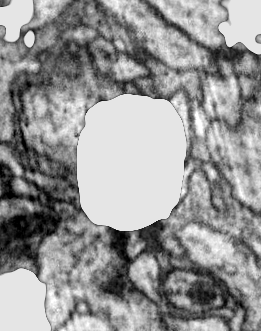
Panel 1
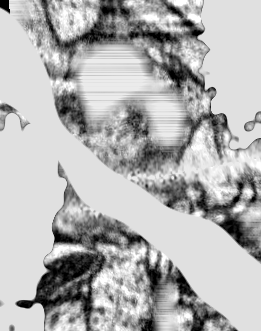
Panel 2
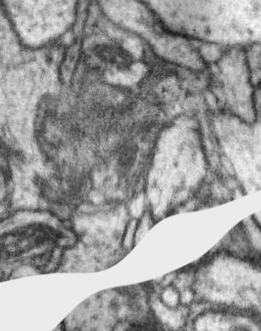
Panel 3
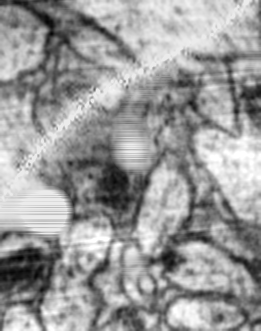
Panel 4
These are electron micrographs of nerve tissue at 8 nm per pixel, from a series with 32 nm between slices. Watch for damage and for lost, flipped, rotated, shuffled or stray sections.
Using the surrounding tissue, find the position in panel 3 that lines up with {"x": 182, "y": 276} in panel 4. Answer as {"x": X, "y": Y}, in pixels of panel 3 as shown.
{"x": 206, "y": 291}

